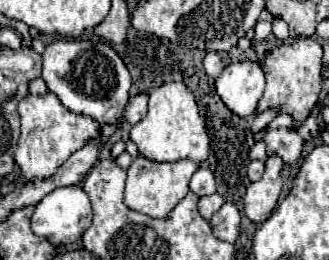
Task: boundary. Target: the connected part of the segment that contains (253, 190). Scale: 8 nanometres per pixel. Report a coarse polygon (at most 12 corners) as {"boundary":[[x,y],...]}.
{"boundary":[[271,155],[263,177],[247,187],[243,205],[261,223],[275,209],[283,159]]}

